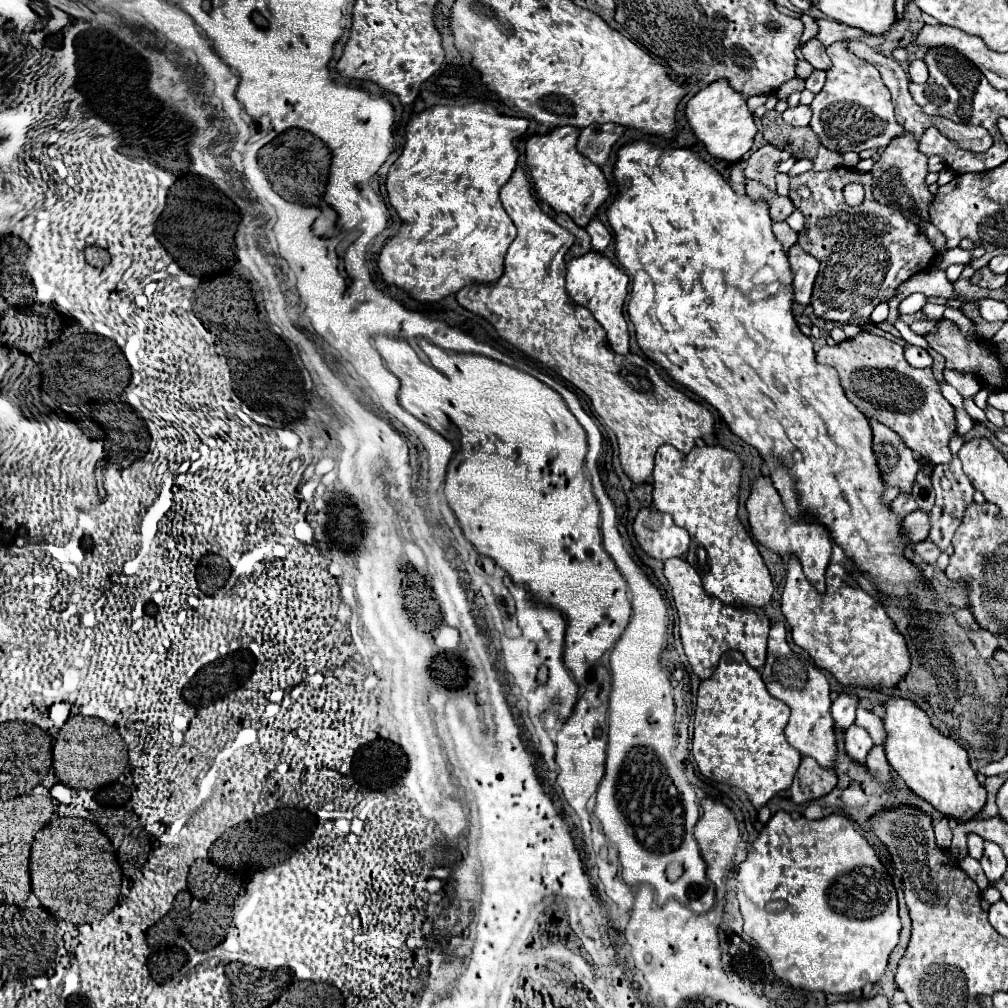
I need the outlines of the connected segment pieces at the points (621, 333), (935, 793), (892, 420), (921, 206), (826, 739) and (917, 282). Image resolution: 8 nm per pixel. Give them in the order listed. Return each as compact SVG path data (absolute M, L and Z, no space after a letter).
M586 252L584 256L572 258L566 264L566 290L570 294L570 298L580 304L586 306L590 312L594 312L594 318L602 324L602 328L608 334L608 342L612 346L614 352L618 354L628 354L628 326L626 326L626 318L624 318L624 300L628 294L628 284L630 278L626 276L626 272L622 268L618 268L612 260L608 260L604 254L600 252Z
M888 696L884 700L884 730L886 730L886 758L904 784L924 800L928 800L944 816L966 822L974 818L986 802L986 790L978 782L968 754L960 742L942 734L928 718L928 714L912 700L900 696Z
M862 332L860 336L850 338L846 342L822 346L816 352L816 360L820 364L832 366L838 372L846 398L866 418L874 418L886 424L888 428L896 430L910 450L918 452L924 460L932 464L944 464L952 460L948 440L956 430L954 408L940 394L932 370L912 368L904 360L902 346L882 336Z
M904 132L890 140L890 144L882 150L880 158L874 162L870 174L872 174L872 194L876 196L876 200L900 208L900 212L904 212L904 216L914 224L922 218L928 218L928 204L932 200L932 194L928 192L928 186L924 182L928 174L926 156L918 150L918 142L910 132Z
M782 622L774 624L770 638L768 638L768 658L762 668L762 680L768 688L768 692L786 702L792 710L788 726L786 726L786 738L792 748L796 748L802 756L814 758L822 768L836 768L838 760L838 748L836 748L836 734L834 734L834 720L830 714L830 684L824 676L824 672L806 672L804 664L796 658L792 648L786 642L786 626Z
M928 266L928 268L920 270L918 274L914 274L912 278L908 278L906 282L902 282L896 288L896 294L888 300L888 306L890 306L888 322L890 324L894 324L898 318L898 304L914 292L922 292L924 296L944 296L948 300L954 298L954 290L950 286L950 280L946 278L944 270L938 270L936 266Z

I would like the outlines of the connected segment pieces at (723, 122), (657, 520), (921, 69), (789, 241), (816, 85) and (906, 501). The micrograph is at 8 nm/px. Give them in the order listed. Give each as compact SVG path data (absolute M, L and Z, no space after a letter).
M716 80L694 94L686 104L686 118L694 134L706 144L706 150L722 160L738 162L752 148L756 136L756 124L752 112L746 106L746 100L736 92L728 80Z
M654 506L642 508L634 520L634 536L640 548L656 560L680 558L688 552L690 536L684 528L676 526L670 514L656 510Z
M912 60L910 68L908 68L908 74L910 74L912 82L926 84L926 80L928 80L928 66L926 66L926 62L924 60Z
M774 222L774 234L776 234L778 240L782 242L784 250L788 250L788 248L796 242L796 238L798 238L798 234L796 234L786 222Z
M814 70L812 74L810 74L810 78L806 80L806 88L810 90L810 92L818 92L822 86L824 86L824 82L826 82L826 72L822 72L822 70Z
M899 493L891 503L892 512L899 518L905 518L910 512L917 510L918 504L912 495Z

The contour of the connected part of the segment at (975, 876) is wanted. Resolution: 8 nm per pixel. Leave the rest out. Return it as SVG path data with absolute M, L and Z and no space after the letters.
M966 856L964 860L960 860L960 866L964 868L964 872L978 884L980 890L984 890L988 886L988 878L984 876L984 870L980 868L980 862L972 856Z

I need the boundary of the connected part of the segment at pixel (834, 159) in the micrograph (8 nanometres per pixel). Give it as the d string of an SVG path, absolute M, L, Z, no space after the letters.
M820 146L818 156L814 160L814 170L834 170L834 168L840 168L842 164L844 164L842 154L836 154L836 152Z

